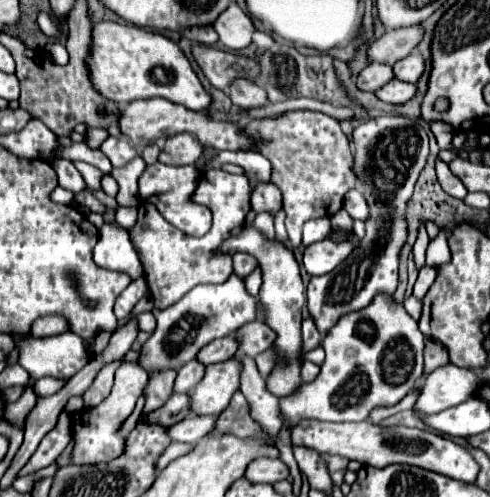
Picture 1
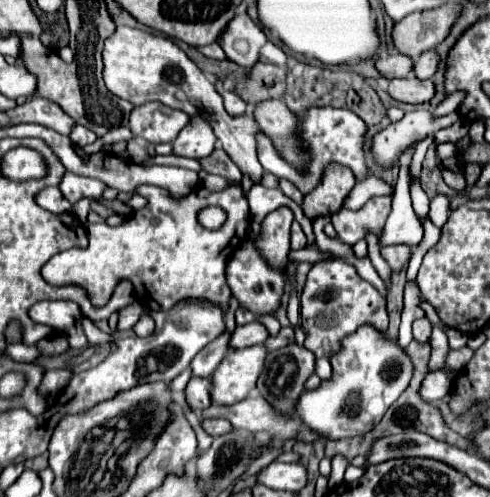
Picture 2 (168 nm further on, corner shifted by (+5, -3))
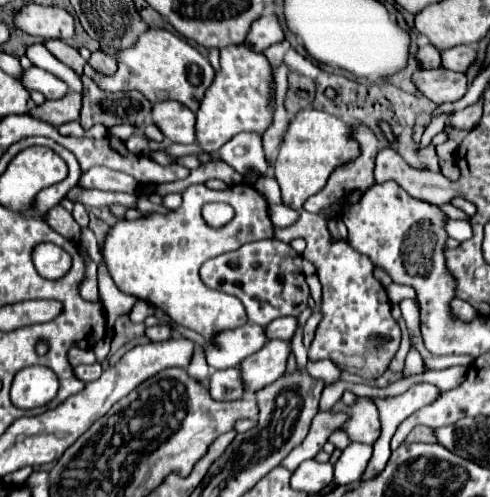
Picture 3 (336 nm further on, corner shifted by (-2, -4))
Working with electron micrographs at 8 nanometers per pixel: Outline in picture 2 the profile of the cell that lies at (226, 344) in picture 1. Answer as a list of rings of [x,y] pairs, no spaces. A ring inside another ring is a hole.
[[[247,323],[247,325],[237,325],[235,331],[229,337],[229,349],[243,349],[251,345],[259,345],[267,339],[267,329],[261,323]]]

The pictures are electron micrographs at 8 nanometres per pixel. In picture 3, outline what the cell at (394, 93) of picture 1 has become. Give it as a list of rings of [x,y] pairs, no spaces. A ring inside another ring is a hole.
[[[444,68],[418,70],[412,80],[414,80],[416,88],[424,96],[428,96],[432,102],[436,102],[436,104],[456,102],[468,90],[468,78],[466,78],[466,74],[444,70]]]

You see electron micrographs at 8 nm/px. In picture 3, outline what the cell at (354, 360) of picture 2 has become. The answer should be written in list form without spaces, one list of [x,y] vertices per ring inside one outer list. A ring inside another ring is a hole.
[[[360,396],[356,400],[354,406],[346,406],[344,402],[336,402],[334,412],[346,412],[350,414],[350,420],[346,424],[342,424],[340,428],[348,432],[350,440],[358,440],[362,444],[374,444],[376,438],[380,438],[380,420],[378,420],[378,408],[376,404],[366,398],[366,396]]]

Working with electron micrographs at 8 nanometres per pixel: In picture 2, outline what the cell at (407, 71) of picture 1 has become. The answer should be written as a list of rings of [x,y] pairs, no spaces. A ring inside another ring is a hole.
[[[425,51],[413,65],[413,75],[417,79],[431,79],[435,75],[435,69],[437,69],[437,53],[435,51]]]

